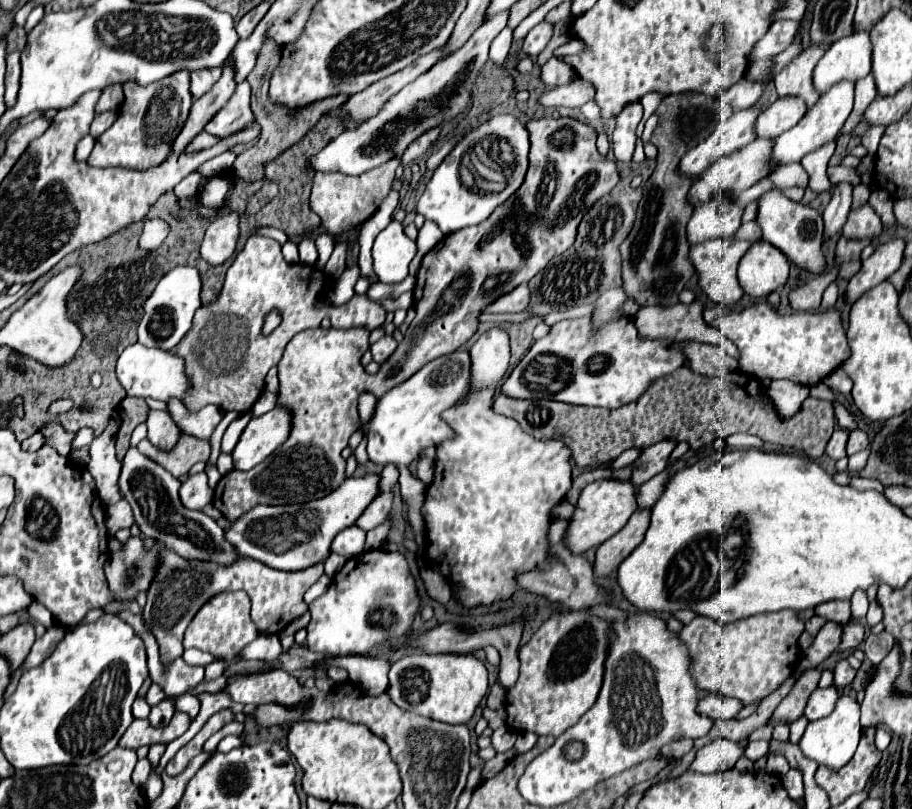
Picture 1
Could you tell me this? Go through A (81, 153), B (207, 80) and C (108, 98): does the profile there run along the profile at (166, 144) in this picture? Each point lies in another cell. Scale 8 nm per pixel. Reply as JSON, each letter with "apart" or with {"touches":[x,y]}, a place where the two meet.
{"A":{"touches":[92,149]},"B":{"touches":[189,87]},"C":{"touches":[124,96]}}

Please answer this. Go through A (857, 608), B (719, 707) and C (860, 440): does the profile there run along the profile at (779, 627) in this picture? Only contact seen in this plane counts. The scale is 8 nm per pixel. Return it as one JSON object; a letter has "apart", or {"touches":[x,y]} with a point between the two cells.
{"A":"apart","B":{"touches":[726,695]},"C":"apart"}

